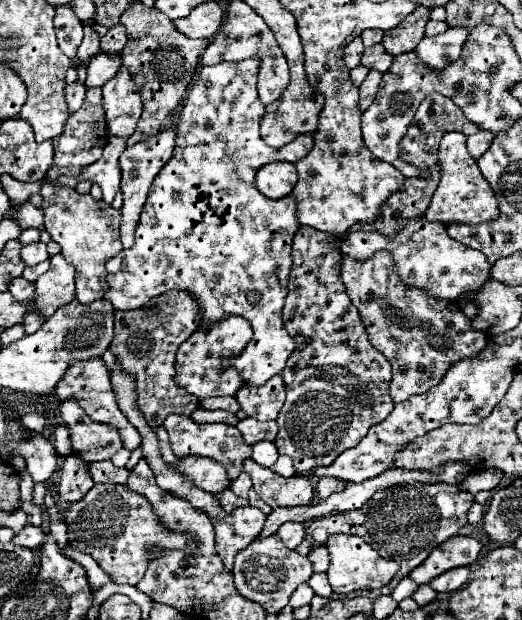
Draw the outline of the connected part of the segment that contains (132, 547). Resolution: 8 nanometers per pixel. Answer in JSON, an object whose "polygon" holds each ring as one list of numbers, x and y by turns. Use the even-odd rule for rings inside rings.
{"polygon":[[94,484,82,500,70,504,66,512,62,512,62,518,68,526,70,546,78,552,90,554,116,584,136,586,156,550,158,554,170,550,194,554,194,550,198,550,194,534,162,526,162,520,154,514,152,504,142,498,142,494,128,490,124,484]]}

